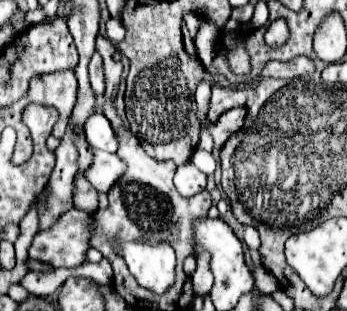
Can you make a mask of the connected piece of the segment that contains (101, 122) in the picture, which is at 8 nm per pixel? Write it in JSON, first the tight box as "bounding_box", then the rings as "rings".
{"bounding_box":[84,113,118,153],"rings":[[[102,113],[90,115],[88,121],[86,121],[86,125],[84,125],[84,131],[86,131],[88,143],[94,149],[102,149],[102,151],[108,151],[108,153],[116,153],[116,149],[118,149],[116,133],[114,133],[110,121]]]}

